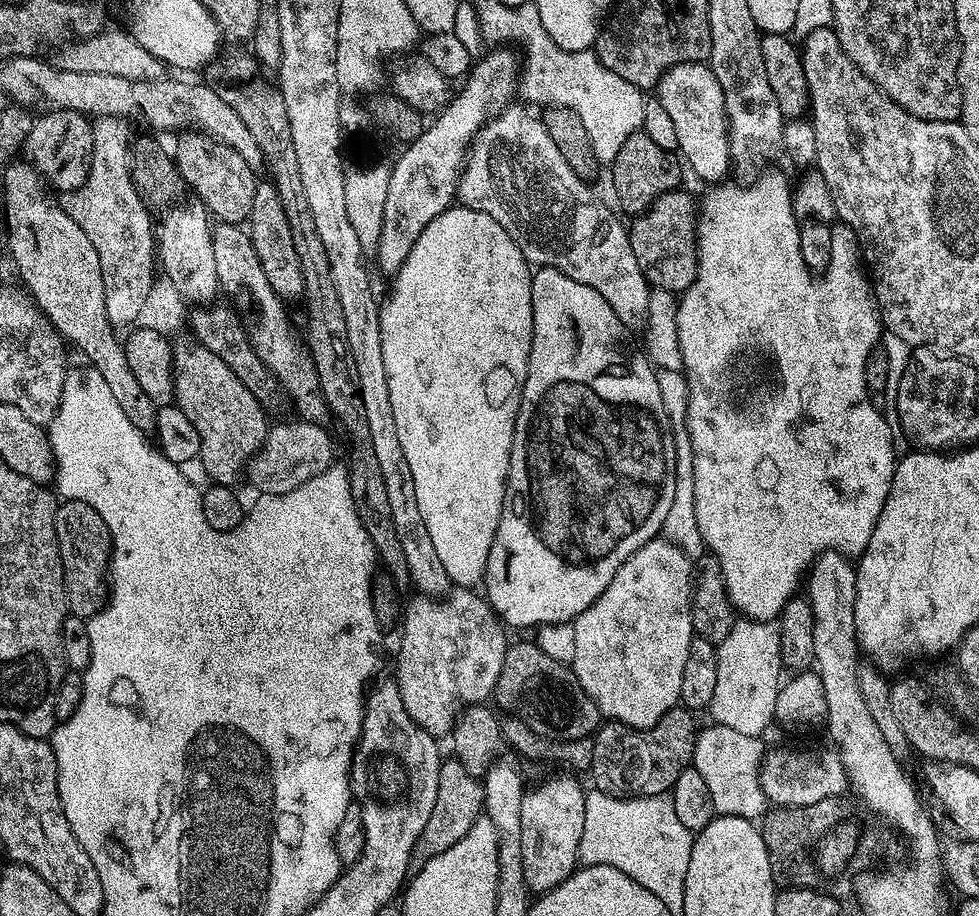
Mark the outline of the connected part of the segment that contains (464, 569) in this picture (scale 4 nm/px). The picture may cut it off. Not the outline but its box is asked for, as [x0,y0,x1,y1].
[380,206,534,588]

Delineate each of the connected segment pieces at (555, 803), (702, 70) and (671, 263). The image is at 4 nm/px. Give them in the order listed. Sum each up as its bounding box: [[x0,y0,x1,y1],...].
[[519,774,585,894],[658,62,733,181],[628,190,698,294]]

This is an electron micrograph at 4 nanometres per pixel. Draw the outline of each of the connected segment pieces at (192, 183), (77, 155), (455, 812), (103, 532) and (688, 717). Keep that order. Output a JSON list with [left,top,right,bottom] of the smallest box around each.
[[174,134,258,225],[22,110,92,194],[412,758,484,864],[54,500,112,618],[590,706,697,796]]

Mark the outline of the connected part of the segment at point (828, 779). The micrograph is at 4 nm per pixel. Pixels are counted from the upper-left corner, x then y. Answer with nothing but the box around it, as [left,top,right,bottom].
[760,748,849,808]

